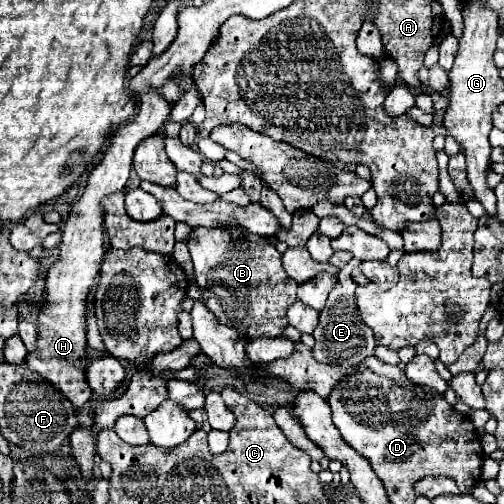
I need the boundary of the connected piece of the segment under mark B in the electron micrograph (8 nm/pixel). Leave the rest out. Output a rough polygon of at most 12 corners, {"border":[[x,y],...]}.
{"border":[[246,229],[188,239],[204,305],[246,339],[284,337],[298,283]]}

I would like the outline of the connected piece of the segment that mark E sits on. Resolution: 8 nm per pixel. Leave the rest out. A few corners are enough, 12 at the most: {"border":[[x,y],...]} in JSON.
{"border":[[352,258],[320,311],[314,357],[354,367],[376,337],[356,309]]}

